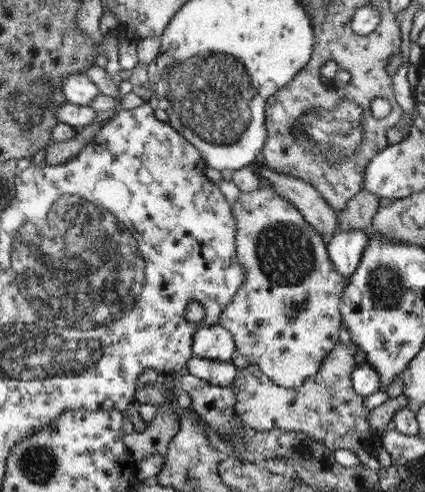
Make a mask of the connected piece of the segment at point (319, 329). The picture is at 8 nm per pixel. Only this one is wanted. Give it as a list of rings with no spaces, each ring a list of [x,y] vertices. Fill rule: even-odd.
[[[266,179],[259,180],[258,189],[241,191],[240,197],[232,202],[237,220],[238,262],[245,271],[245,283],[222,310],[217,324],[230,332],[237,354],[246,356],[250,365],[259,367],[278,386],[298,387],[321,370],[322,362],[340,344],[338,334],[343,319],[340,309],[351,280],[339,274],[321,232],[290,199],[276,193]]]

